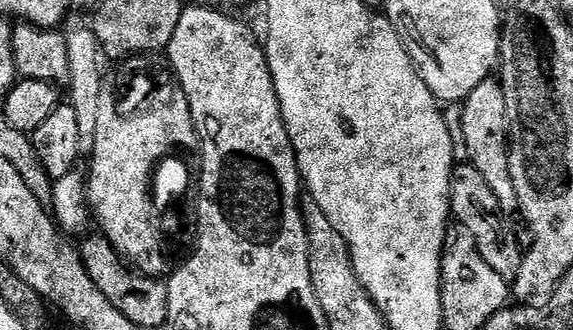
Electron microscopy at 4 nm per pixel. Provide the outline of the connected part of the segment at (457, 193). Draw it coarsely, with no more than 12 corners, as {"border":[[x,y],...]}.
{"border":[[473,164],[454,167],[452,219],[487,266],[513,281],[523,244]]}

